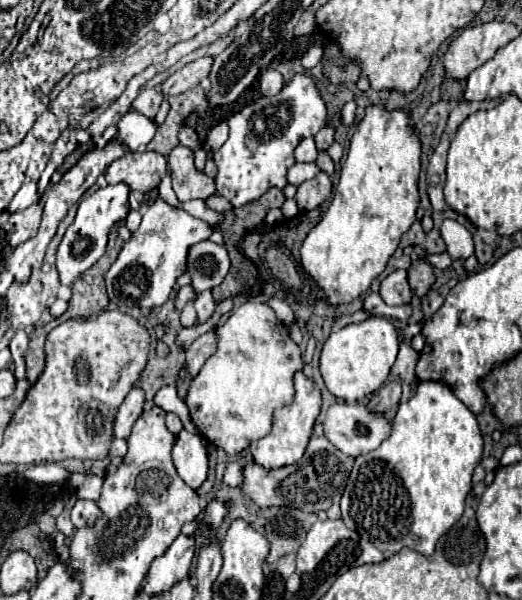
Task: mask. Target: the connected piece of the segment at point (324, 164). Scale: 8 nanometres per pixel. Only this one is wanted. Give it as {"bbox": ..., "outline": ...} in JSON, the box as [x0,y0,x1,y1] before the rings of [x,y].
{"bbox":[317,151,335,175],"outline":[[[319,151],[319,155],[317,155],[317,167],[321,169],[321,171],[325,171],[327,175],[331,175],[333,173],[333,169],[335,169],[335,163],[331,161],[331,157],[327,155],[327,151]]]}

